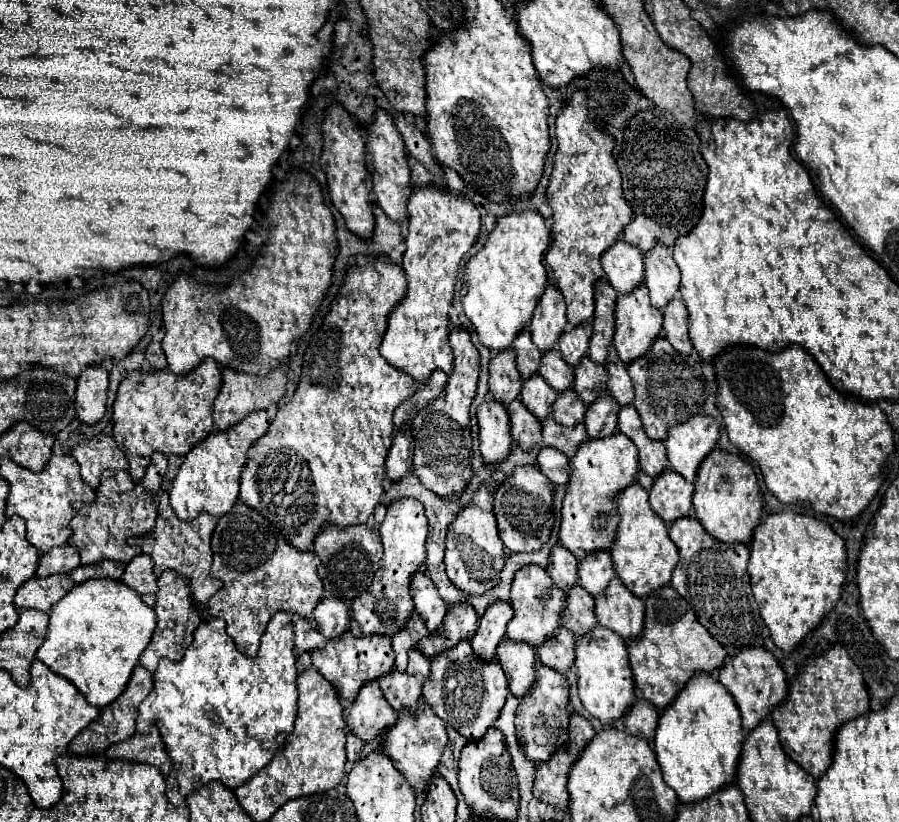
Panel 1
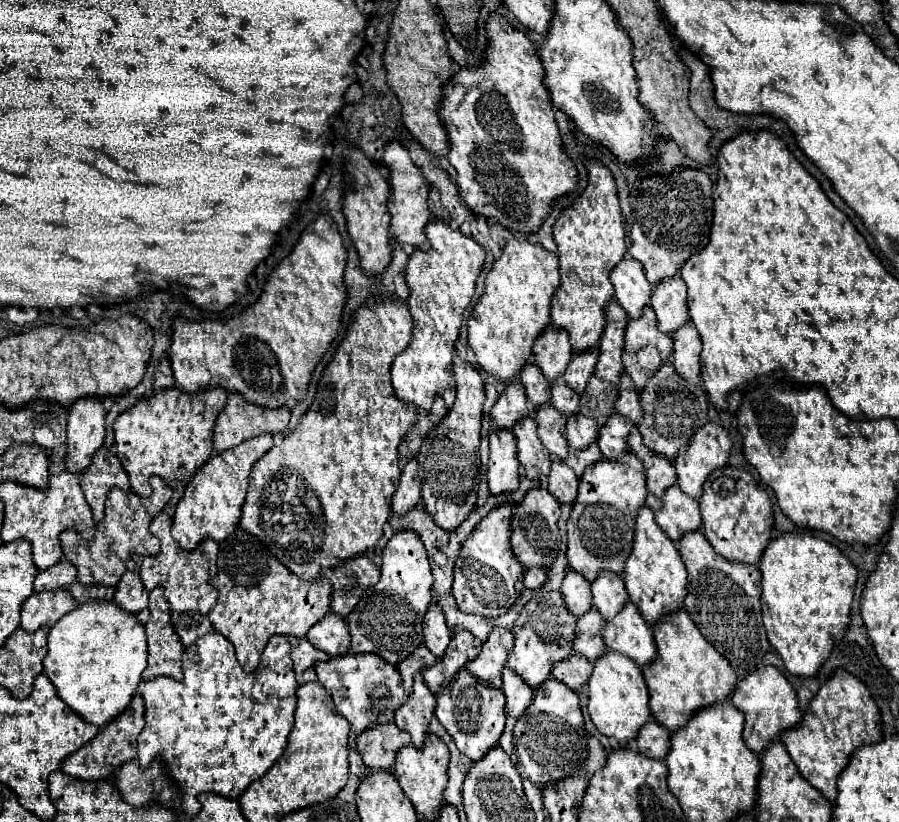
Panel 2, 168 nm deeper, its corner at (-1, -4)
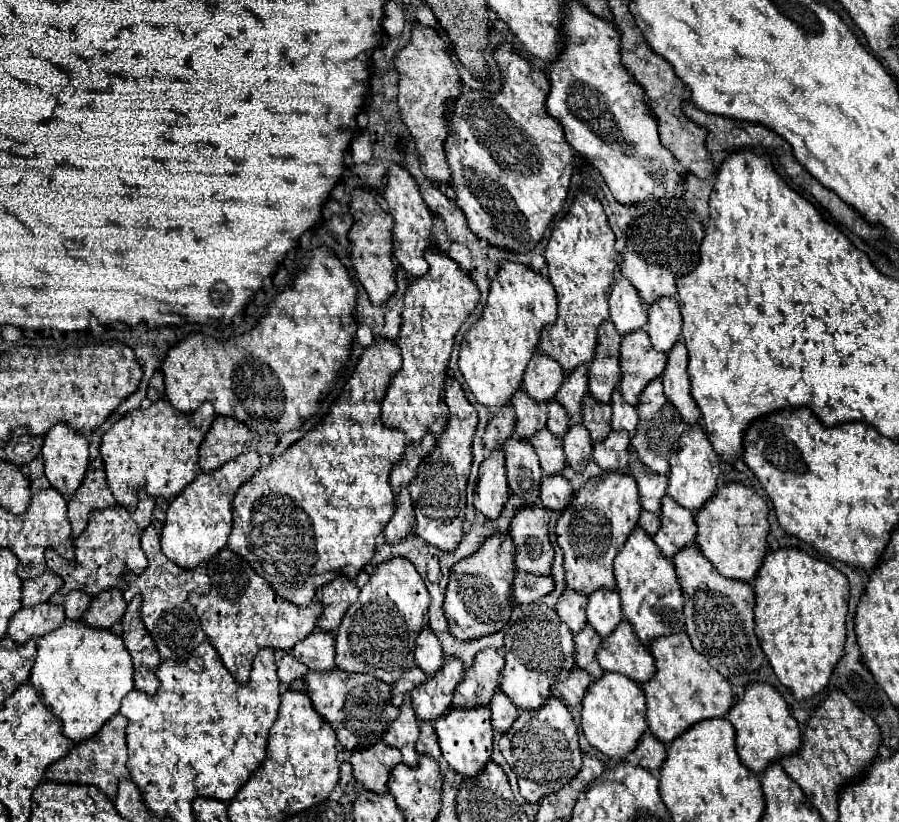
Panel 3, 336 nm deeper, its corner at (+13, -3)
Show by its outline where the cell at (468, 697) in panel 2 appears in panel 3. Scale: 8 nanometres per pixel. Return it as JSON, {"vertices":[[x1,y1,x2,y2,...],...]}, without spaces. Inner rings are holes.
{"vertices":[[477,707,477,709,453,709,433,721,435,733,439,737,439,745,443,751,443,759,461,775,465,777,475,777,481,773,481,769,487,765,491,759,493,751,493,727,491,727,491,711,489,707]]}

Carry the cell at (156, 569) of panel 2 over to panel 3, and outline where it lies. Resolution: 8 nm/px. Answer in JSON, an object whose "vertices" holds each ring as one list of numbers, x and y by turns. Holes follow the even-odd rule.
{"vertices":[[149,525,143,531,141,549,147,555,149,565,137,577,137,581,129,589,125,589,125,599,131,599,135,593,139,593,143,597,141,619,143,619,149,635,153,637,163,661,169,657,187,657,189,653,193,653,193,649,197,649,197,645,201,641,205,641,205,633,199,625,199,617,195,615,195,609,187,599,187,595,191,591,197,591,197,593,209,591,209,577,205,575,205,565,197,565,197,569,191,569,191,571,179,569,177,563,169,561,161,553,159,531,155,529,155,525]]}

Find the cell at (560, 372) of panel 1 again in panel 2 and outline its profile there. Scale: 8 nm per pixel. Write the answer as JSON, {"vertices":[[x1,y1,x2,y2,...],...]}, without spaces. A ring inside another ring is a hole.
{"vertices":[[555,380,551,388,551,404,555,410,559,410,563,416,575,416,579,412,579,394,573,394,571,388,563,380]]}

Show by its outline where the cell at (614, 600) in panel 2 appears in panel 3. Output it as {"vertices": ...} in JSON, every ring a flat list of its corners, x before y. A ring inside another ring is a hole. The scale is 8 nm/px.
{"vertices":[[599,589,587,599,587,623,593,625,601,637,607,637,617,627,617,621,623,619,619,593,613,589]]}

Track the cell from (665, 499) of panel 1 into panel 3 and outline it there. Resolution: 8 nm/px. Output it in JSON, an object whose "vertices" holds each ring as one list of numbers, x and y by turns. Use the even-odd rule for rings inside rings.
{"vertices":[[669,495,661,501,661,527,653,535,653,541,663,555,673,557,681,547,695,541,695,517,689,509,677,505]]}

